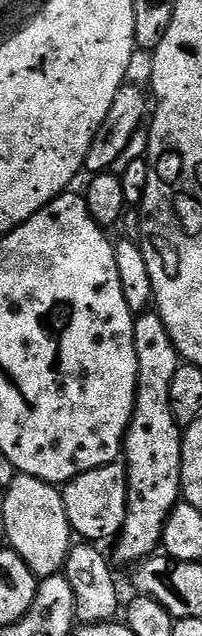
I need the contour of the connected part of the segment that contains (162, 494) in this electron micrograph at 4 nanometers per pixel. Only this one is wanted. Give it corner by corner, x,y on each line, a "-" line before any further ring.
145,311
136,317
134,347
138,351
138,387
132,421
128,424
128,433
124,436
122,450
122,461
128,471
128,510
124,526
119,537
115,538
114,546
116,545
117,562
120,560
139,563
145,557
153,556
161,548
166,519
182,497
180,488
182,429
170,411
170,382
174,380
174,371
178,371
178,367
182,364
182,358
170,339
166,323
162,323
159,313
155,311

